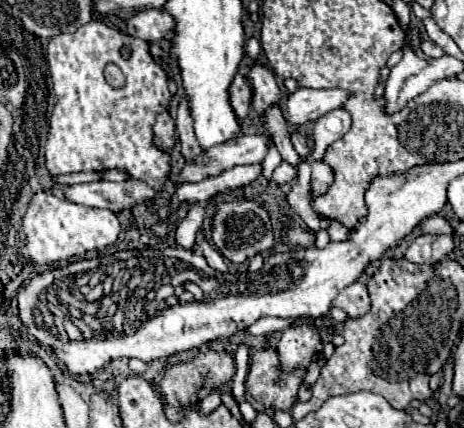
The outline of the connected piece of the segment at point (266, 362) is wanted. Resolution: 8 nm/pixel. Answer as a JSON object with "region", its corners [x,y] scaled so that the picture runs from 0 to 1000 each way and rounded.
{"region":[[[563,815],[545,825],[537,876],[532,876],[532,918],[554,932],[575,956],[623,960],[640,937],[640,909],[653,890],[657,867],[636,862],[636,871],[610,871],[601,862],[601,834],[593,815]]]}

